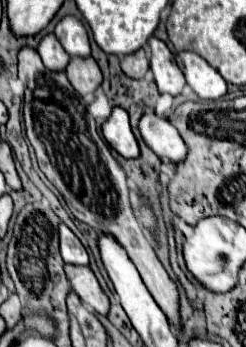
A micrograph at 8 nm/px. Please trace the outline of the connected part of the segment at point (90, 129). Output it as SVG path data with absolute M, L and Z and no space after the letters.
M22 47L18 53L18 77L26 83L24 93L24 121L26 135L32 143L40 171L60 191L70 213L100 233L112 233L126 249L130 261L136 265L146 289L164 311L170 327L178 331L180 319L180 291L174 279L158 261L142 225L136 221L128 195L126 175L112 157L106 139L100 135L88 103L74 91L64 71L50 71L44 67L34 47Z

